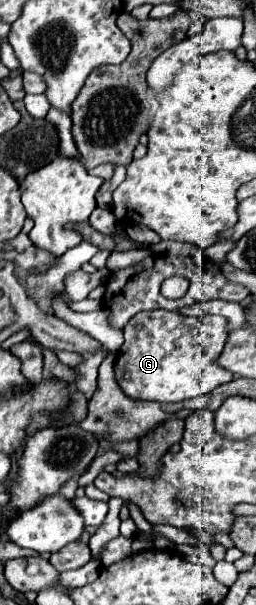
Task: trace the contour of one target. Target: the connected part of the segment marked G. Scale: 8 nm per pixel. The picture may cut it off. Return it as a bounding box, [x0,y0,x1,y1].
[115,309,235,401]

